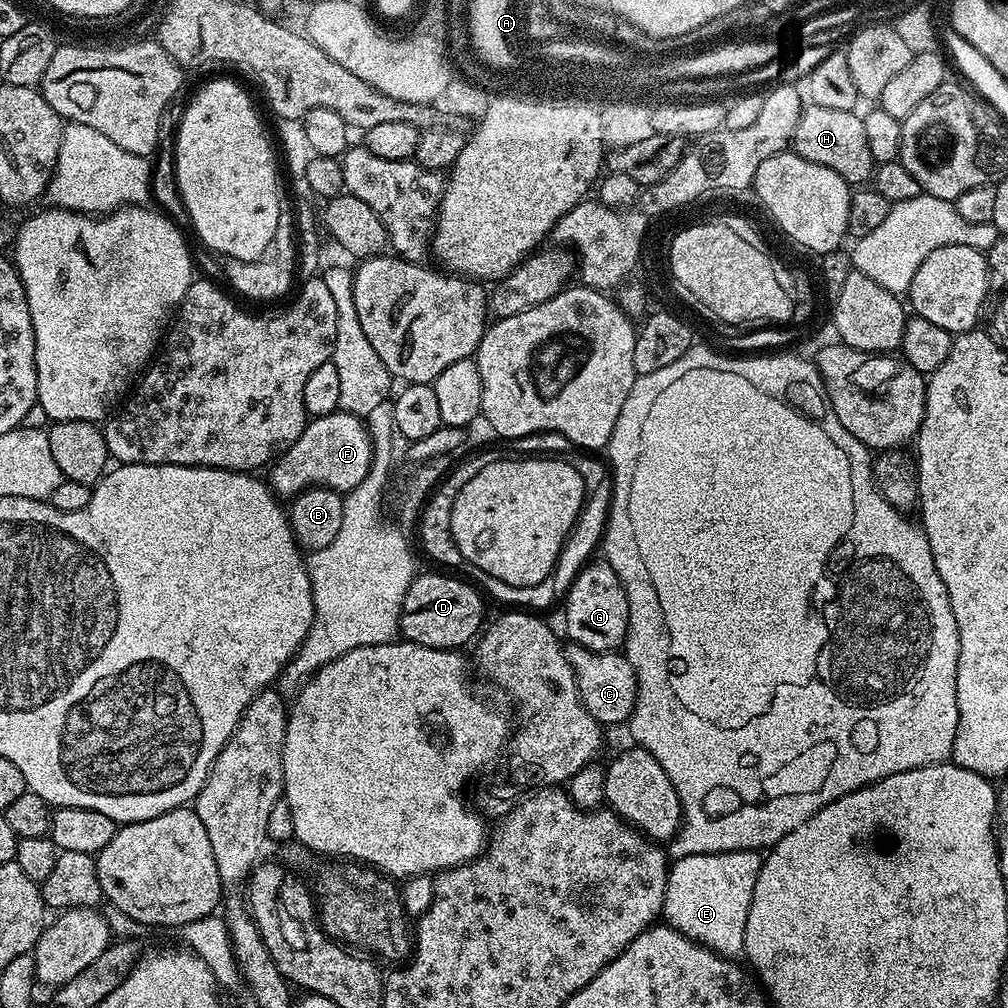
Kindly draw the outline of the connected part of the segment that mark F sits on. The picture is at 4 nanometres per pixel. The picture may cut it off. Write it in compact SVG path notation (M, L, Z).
M337 410L309 419L299 438L271 465L270 487L280 498L297 496L308 488L333 488L347 494L362 482L362 478L366 478L371 461L372 439L367 423L359 416Z

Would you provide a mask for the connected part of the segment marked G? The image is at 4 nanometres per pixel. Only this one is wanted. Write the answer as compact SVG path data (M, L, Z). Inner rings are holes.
M606 562L599 563L585 564L572 580L563 601L564 624L571 643L581 644L591 652L610 652L619 649L628 635L628 599L615 570Z

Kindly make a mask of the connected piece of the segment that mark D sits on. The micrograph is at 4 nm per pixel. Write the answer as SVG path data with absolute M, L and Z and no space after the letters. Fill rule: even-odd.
M440 570L432 571L436 572L421 571L410 582L410 590L406 590L400 611L400 636L410 644L449 650L463 649L463 644L471 645L485 627L485 597L480 597L471 583L468 585L464 580L443 576Z

